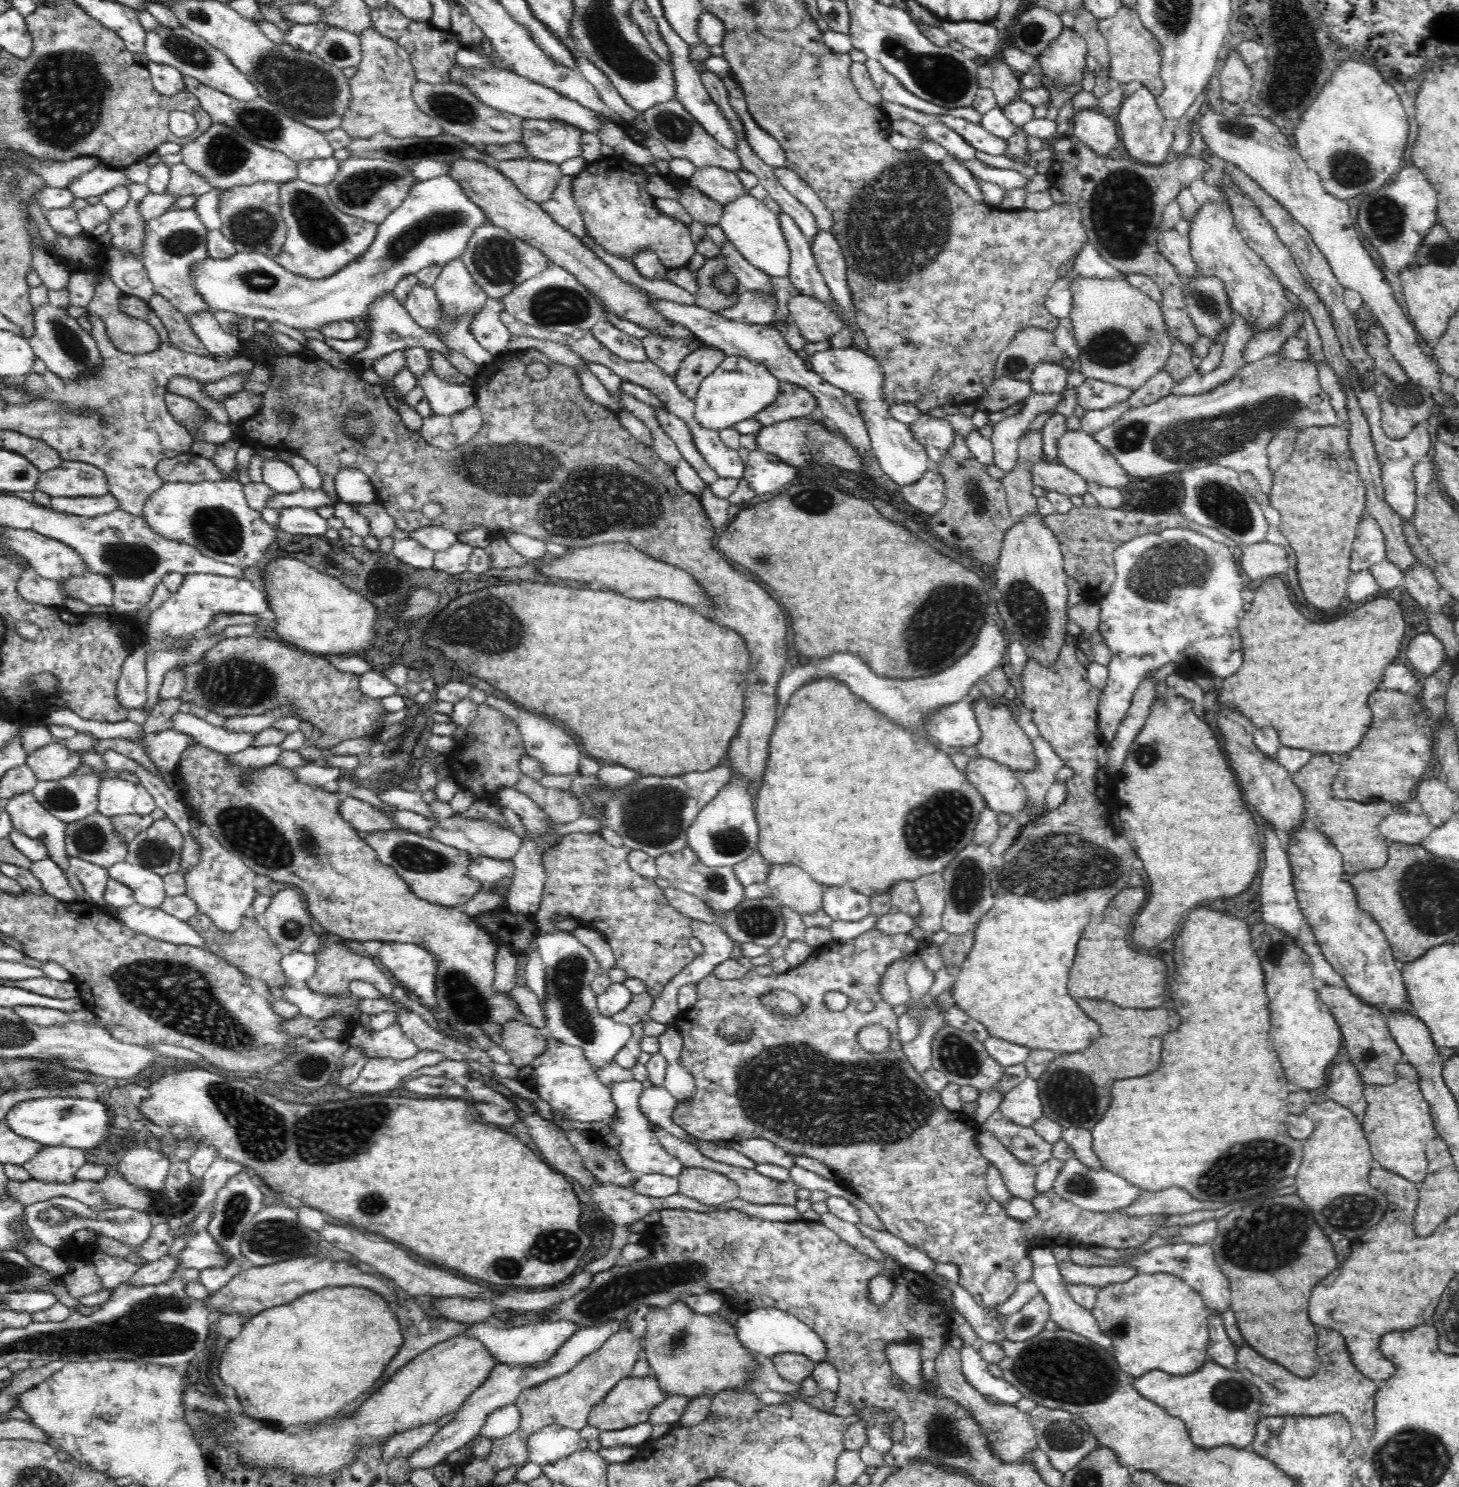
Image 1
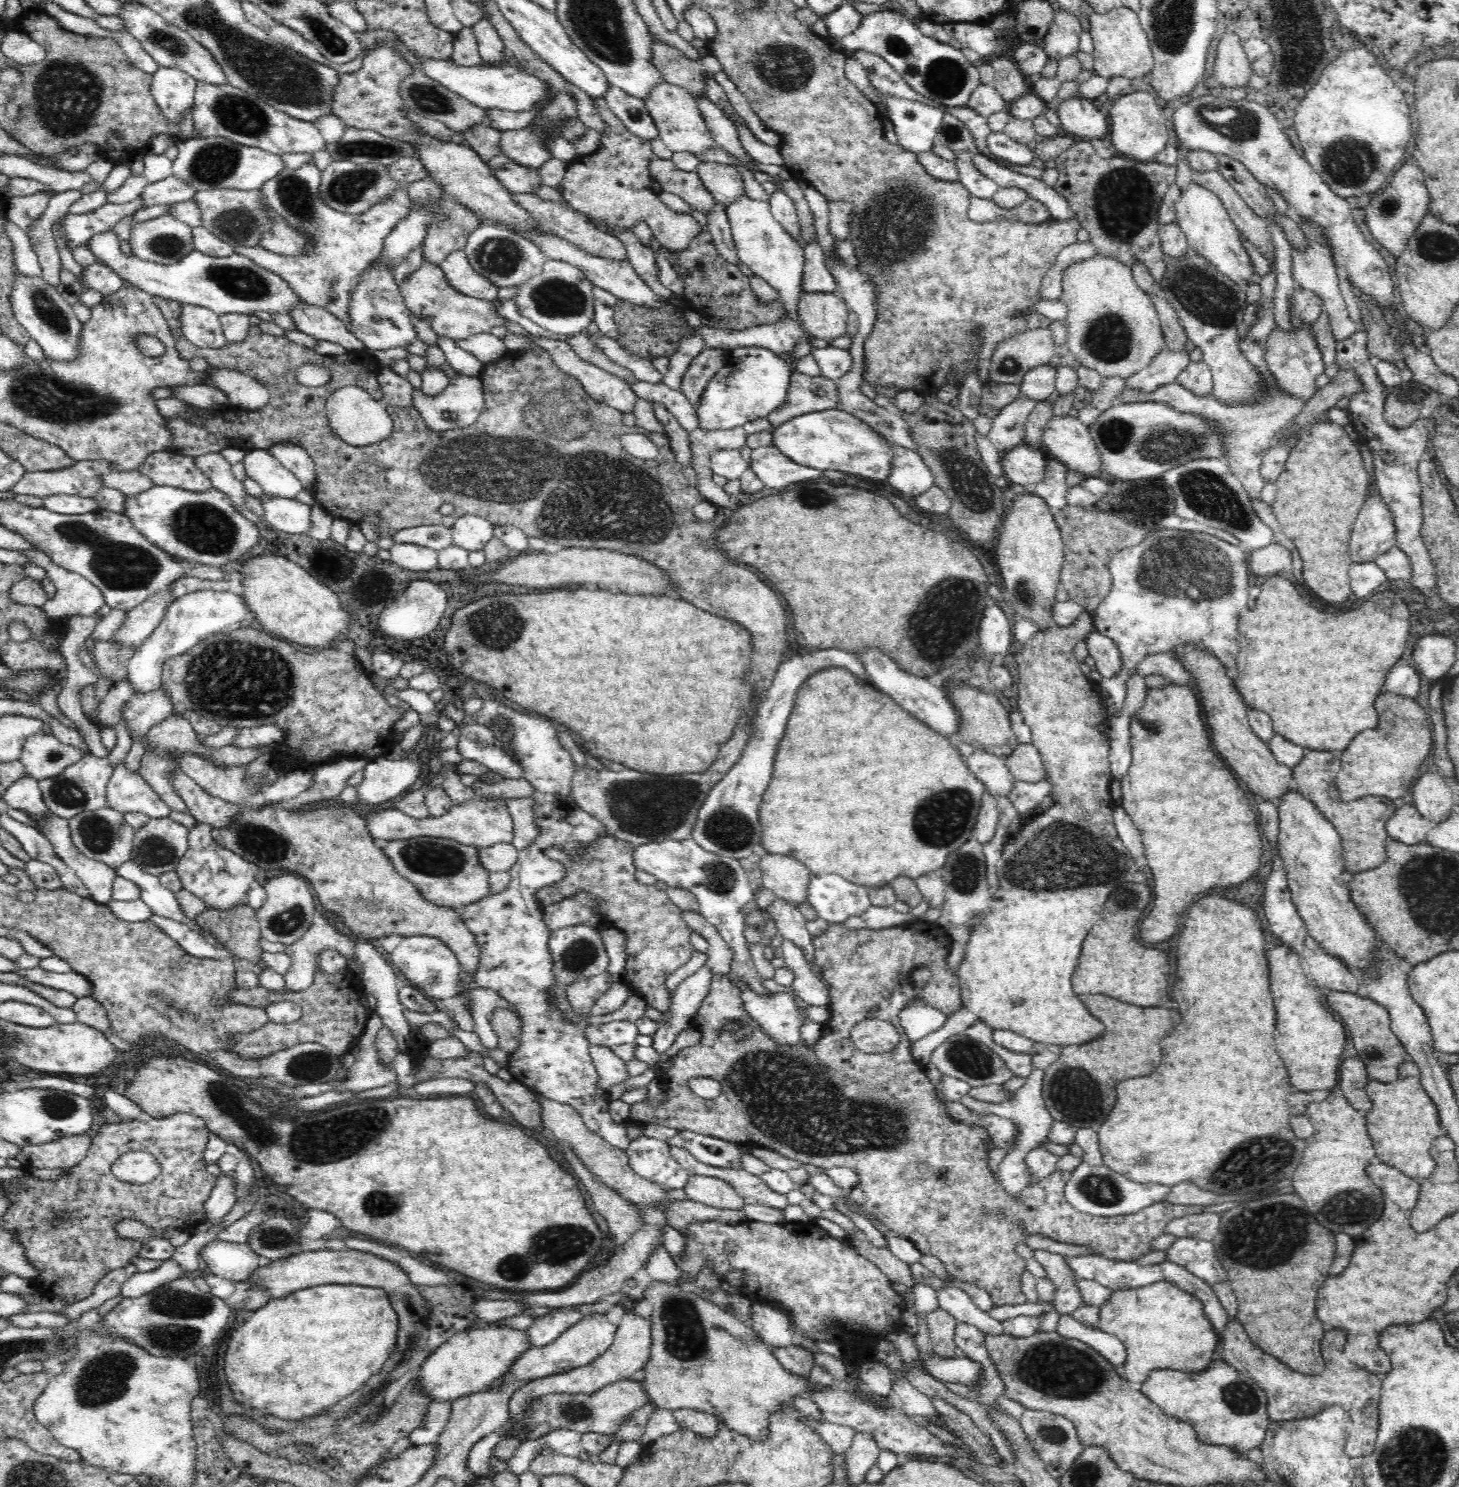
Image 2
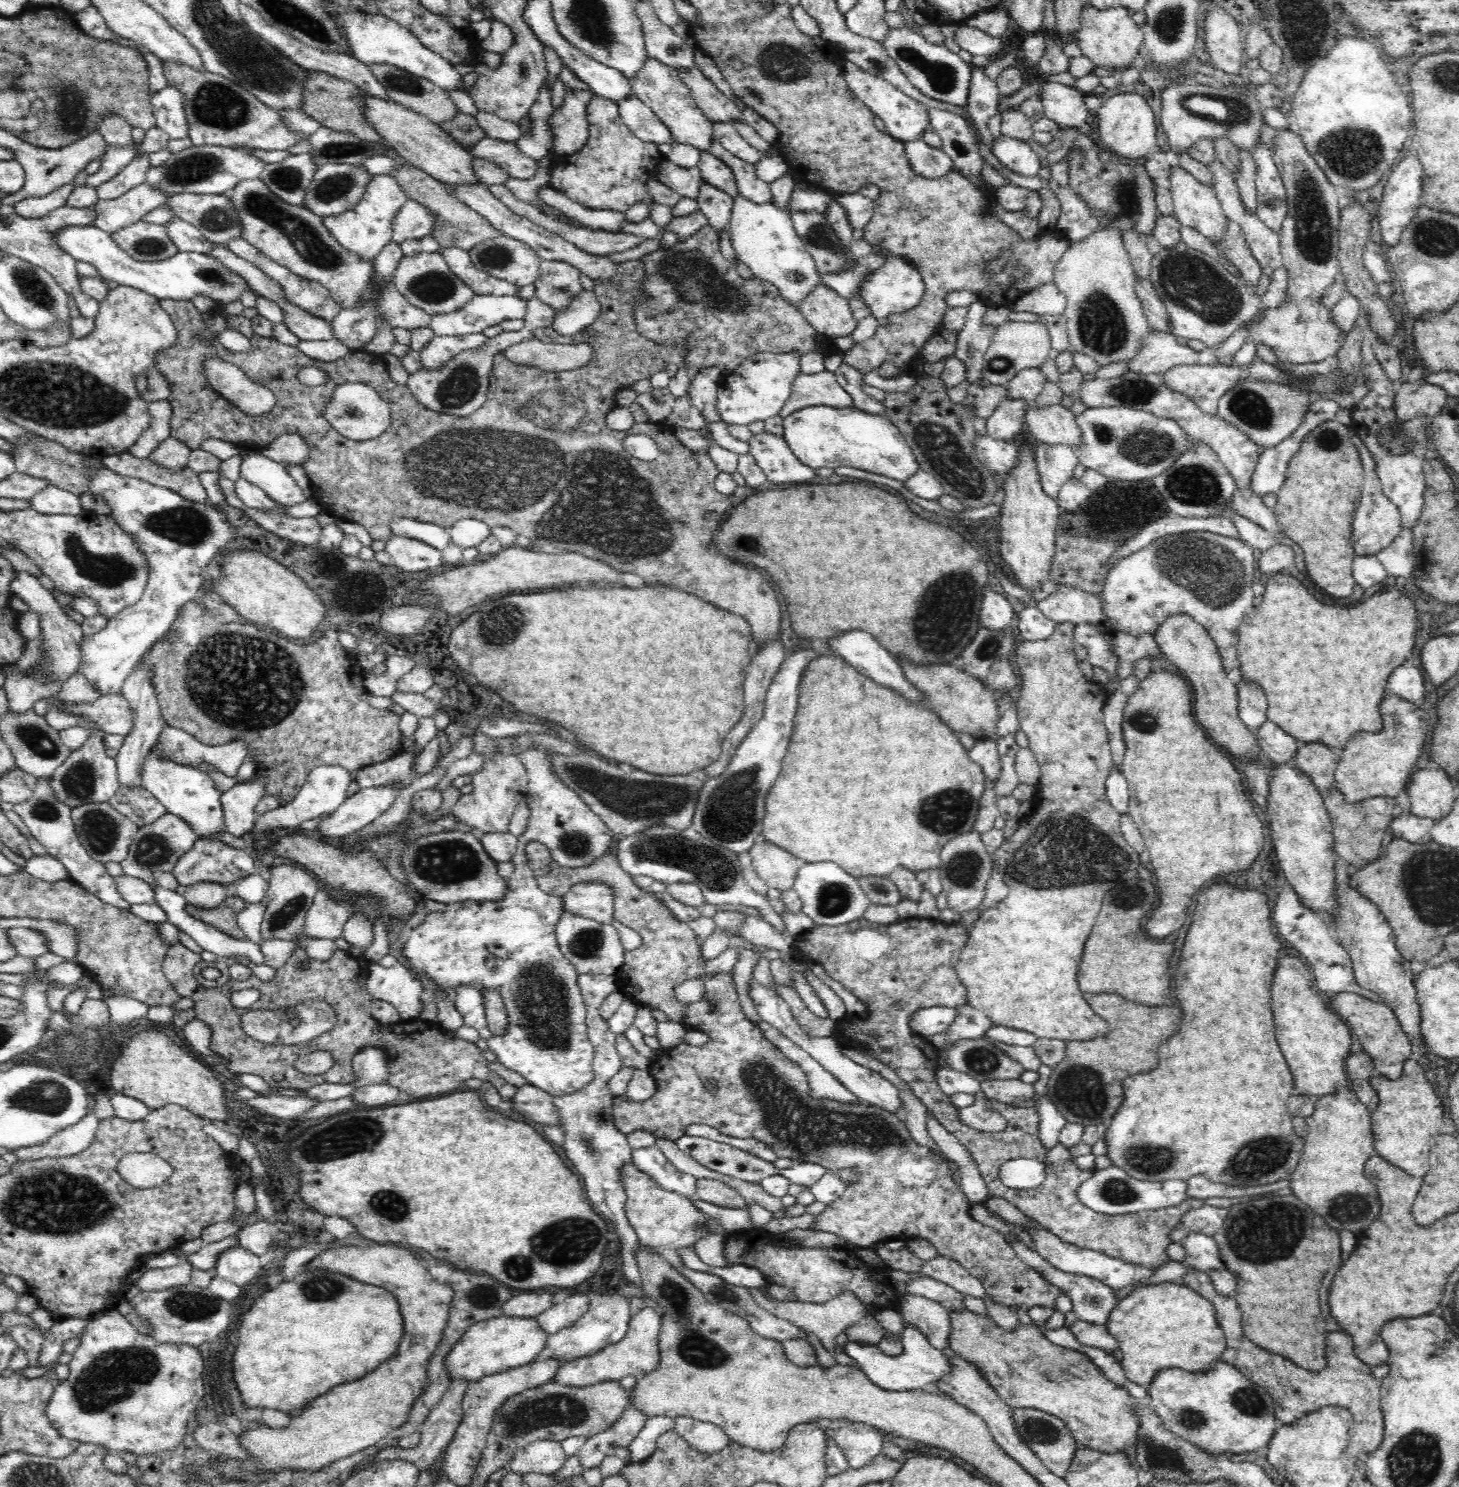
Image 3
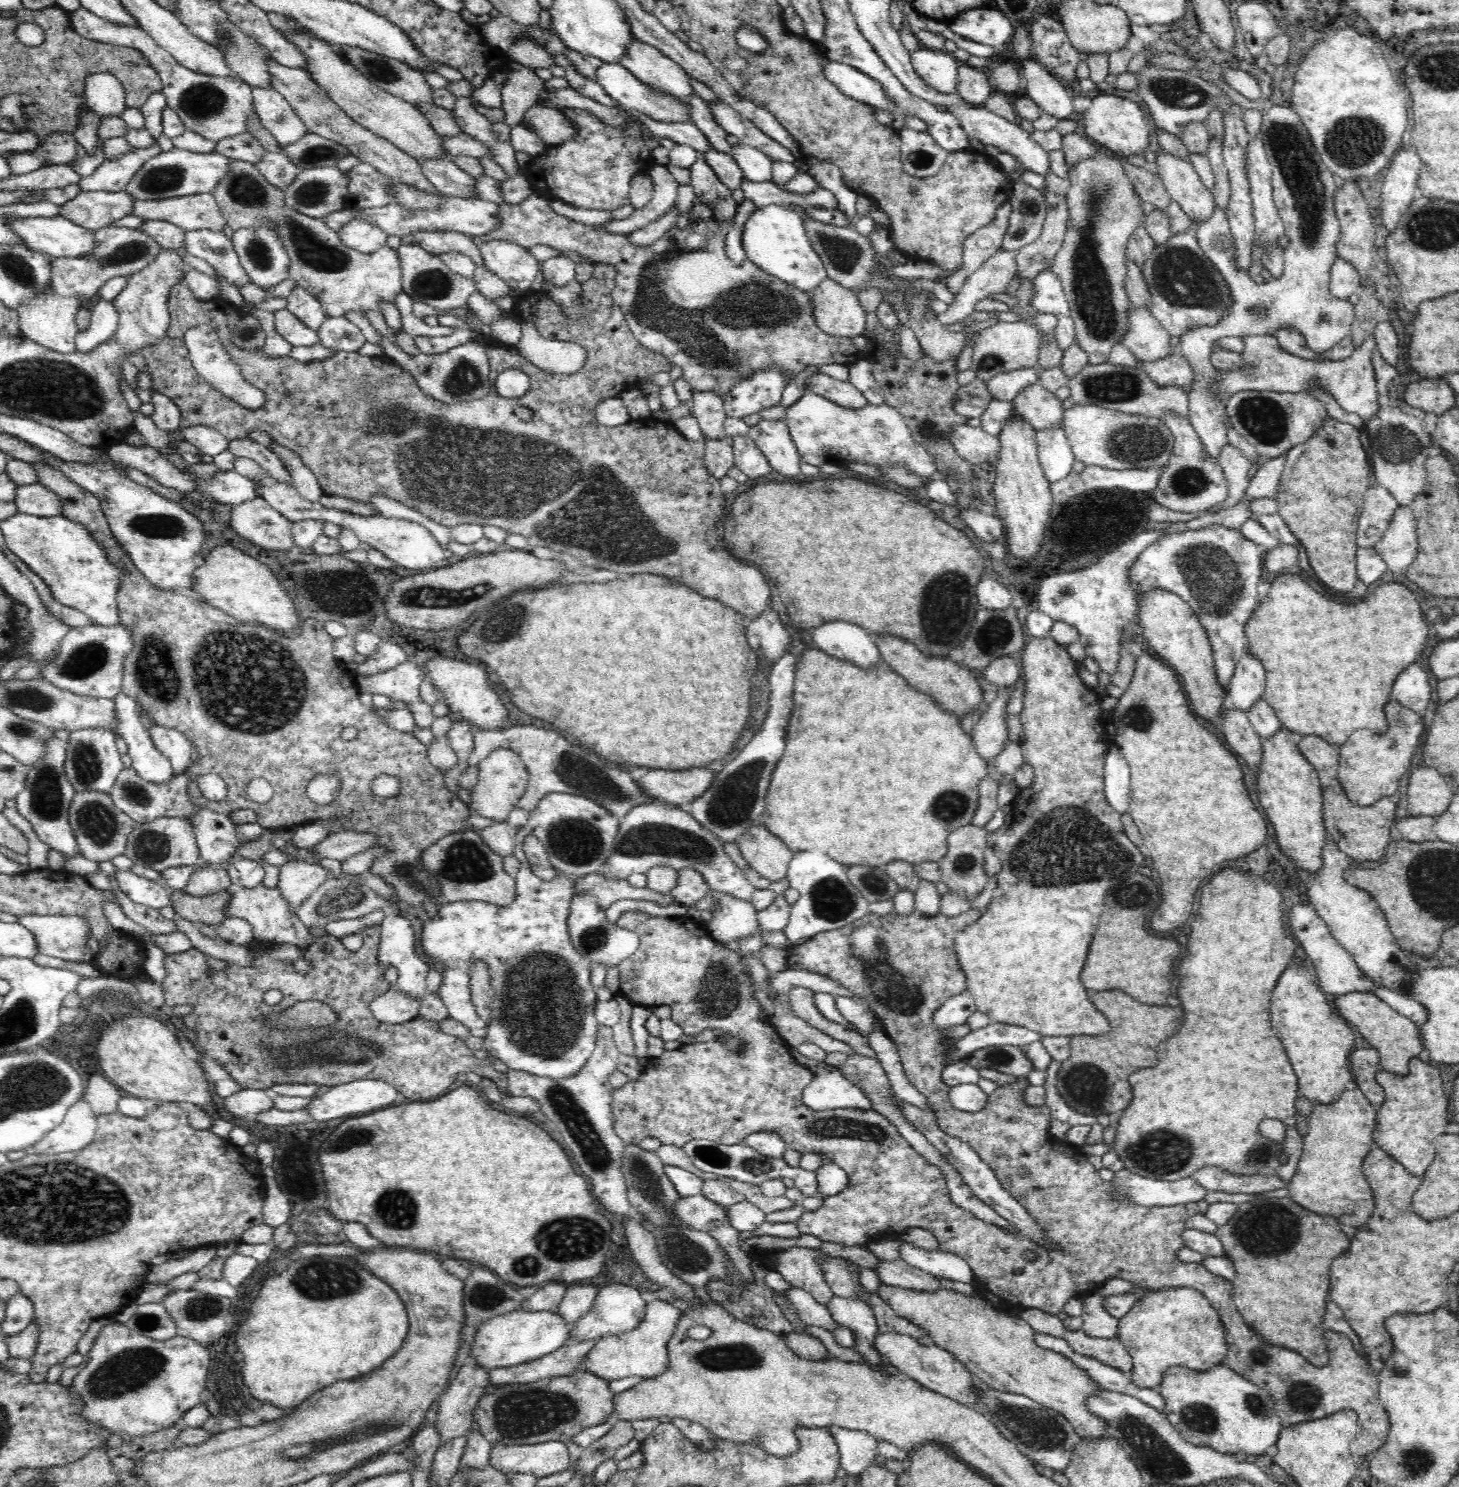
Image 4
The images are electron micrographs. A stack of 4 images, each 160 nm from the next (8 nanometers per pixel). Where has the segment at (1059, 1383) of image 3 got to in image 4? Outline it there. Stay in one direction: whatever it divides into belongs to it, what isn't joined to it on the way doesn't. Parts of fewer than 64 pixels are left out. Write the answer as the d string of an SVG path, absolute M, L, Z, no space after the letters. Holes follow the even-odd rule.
M882 1284L878 1292L880 1298L887 1302L888 1306L891 1306L900 1316L922 1327L926 1334L933 1338L936 1346L952 1353L966 1366L970 1374L978 1376L990 1388L1010 1394L1023 1394L1046 1408L1058 1411L1064 1418L1067 1418L1083 1440L1094 1440L1094 1438L1106 1436L1107 1423L1103 1422L1098 1415L1090 1413L1090 1409L1086 1405L1088 1396L1092 1396L1096 1390L1103 1390L1103 1388L1096 1381L1090 1379L1084 1369L1068 1360L1068 1357L1039 1347L1038 1343L1034 1341L1036 1332L1022 1317L1017 1318L1001 1313L984 1298L944 1288L934 1293L924 1293Z

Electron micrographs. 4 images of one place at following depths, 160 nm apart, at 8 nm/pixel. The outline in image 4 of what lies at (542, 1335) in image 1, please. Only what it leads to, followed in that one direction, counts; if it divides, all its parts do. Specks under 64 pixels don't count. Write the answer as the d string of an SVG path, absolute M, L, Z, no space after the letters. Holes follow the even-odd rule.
M574 1284L567 1290L566 1296L560 1302L558 1316L572 1326L593 1307L598 1292L596 1286Z

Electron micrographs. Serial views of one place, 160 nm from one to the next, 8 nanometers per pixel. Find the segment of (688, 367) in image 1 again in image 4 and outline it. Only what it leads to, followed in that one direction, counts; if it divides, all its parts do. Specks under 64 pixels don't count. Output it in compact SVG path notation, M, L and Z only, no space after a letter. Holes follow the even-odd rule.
M694 391L692 415L697 418L705 439L724 440L726 411L723 407L723 397L712 391Z

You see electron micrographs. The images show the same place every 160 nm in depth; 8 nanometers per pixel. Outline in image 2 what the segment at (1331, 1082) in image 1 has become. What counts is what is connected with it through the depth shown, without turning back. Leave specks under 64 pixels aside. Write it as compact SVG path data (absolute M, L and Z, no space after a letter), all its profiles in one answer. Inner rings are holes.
M1352 1056L1350 1060L1344 1060L1338 1073L1343 1095L1356 1110L1367 1113L1373 1104L1365 1091L1370 1079L1366 1065L1360 1058Z

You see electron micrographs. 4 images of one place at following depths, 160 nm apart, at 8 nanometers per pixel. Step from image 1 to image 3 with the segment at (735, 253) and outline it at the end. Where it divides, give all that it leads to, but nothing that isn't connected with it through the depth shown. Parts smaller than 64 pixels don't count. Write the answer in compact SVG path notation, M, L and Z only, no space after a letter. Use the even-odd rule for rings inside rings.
M703 182L697 202L699 212L706 216L709 226L718 233L718 236L722 234L724 228L731 222L732 197L726 195L726 192Z

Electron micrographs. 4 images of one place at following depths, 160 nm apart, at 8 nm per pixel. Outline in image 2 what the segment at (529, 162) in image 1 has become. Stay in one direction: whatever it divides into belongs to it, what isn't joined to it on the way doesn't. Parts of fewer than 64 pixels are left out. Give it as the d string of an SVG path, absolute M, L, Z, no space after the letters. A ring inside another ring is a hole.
M504 154L490 158L486 163L500 183L511 193L536 195L536 188L545 183L538 169L520 165Z

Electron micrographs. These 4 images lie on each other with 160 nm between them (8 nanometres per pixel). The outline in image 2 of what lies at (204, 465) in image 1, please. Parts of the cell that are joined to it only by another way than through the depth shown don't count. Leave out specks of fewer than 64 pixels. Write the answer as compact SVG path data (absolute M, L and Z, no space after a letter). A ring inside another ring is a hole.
M176 450L150 454L138 472L148 476L158 486L175 486L198 492L213 487L208 476L196 466L194 457Z

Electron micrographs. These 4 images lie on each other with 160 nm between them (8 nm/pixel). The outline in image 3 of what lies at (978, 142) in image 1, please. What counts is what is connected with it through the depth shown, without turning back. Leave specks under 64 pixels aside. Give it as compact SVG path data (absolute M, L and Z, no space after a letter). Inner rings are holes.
M844 59L842 62L842 75L848 83L850 90L856 94L874 114L885 122L885 132L900 142L920 140L922 134L929 129L930 115L928 107L898 90L894 85L878 76L864 72L859 66ZM1002 135L994 140L991 149L1004 166L1022 176L1036 176L1040 172L1041 159L1026 141Z

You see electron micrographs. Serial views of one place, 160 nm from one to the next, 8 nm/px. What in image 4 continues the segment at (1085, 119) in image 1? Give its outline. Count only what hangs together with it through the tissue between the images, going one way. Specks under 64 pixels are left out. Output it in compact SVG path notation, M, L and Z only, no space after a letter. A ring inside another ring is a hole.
M1027 58L1021 62L1020 72L1027 84L1023 93L1042 110L1058 120L1070 120L1076 116L1073 98L1066 91L1066 83L1054 77L1048 68L1034 58Z

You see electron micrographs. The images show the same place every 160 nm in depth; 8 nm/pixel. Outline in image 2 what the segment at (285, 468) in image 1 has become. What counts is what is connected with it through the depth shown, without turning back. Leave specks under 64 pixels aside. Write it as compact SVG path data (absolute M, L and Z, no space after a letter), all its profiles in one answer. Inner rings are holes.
M268 449L247 451L243 461L246 476L258 482L263 491L272 497L294 499L304 489L301 480L290 470L284 469Z

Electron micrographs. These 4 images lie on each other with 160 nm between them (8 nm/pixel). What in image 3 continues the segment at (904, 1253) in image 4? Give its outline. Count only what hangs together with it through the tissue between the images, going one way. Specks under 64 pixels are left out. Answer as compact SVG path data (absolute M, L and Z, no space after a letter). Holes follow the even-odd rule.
M938 1255L929 1261L923 1261L921 1272L929 1278L958 1290L964 1296L967 1294L974 1298L983 1298L986 1294L983 1282L972 1276L953 1258Z

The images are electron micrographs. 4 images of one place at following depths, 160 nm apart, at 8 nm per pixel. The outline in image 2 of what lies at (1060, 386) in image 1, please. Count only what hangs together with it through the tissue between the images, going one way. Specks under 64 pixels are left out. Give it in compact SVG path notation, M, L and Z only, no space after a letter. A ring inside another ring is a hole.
M1056 362L1035 366L1026 372L1020 384L1020 394L1035 401L1046 401L1055 390Z

